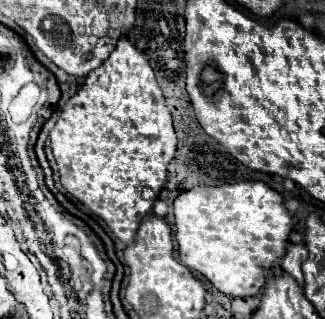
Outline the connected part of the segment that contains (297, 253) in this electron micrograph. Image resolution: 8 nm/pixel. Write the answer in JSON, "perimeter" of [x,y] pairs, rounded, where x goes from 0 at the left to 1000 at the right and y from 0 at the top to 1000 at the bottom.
{"perimeter":[[[898,762],[886,793],[868,806],[862,818],[862,843],[880,850],[886,862],[898,862],[911,875],[911,887],[935,893],[935,862],[929,862],[929,824],[948,806],[948,787],[929,762]]]}

